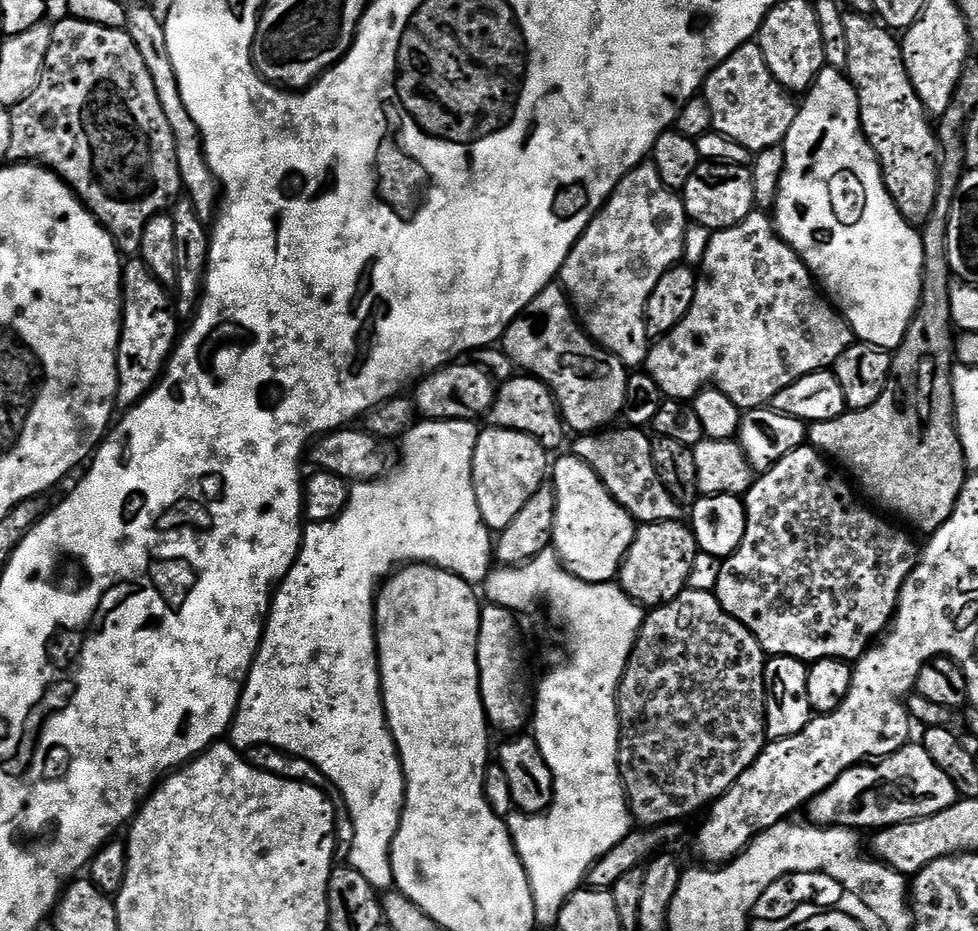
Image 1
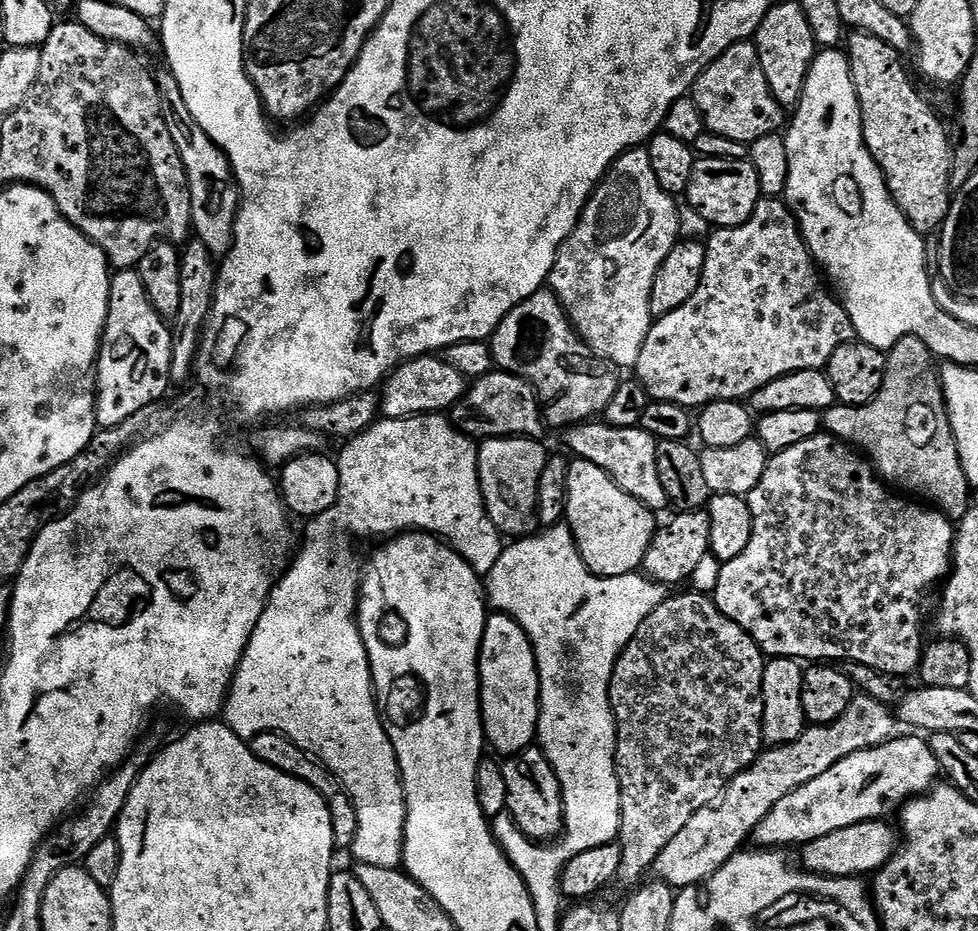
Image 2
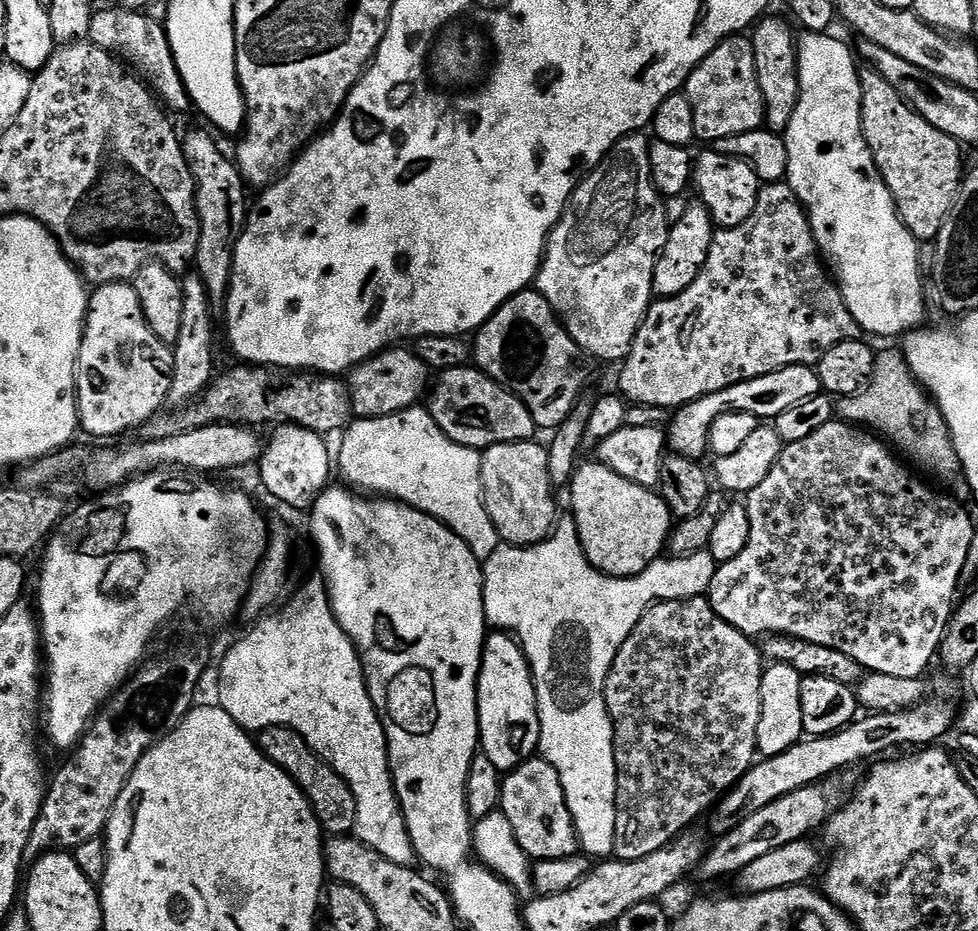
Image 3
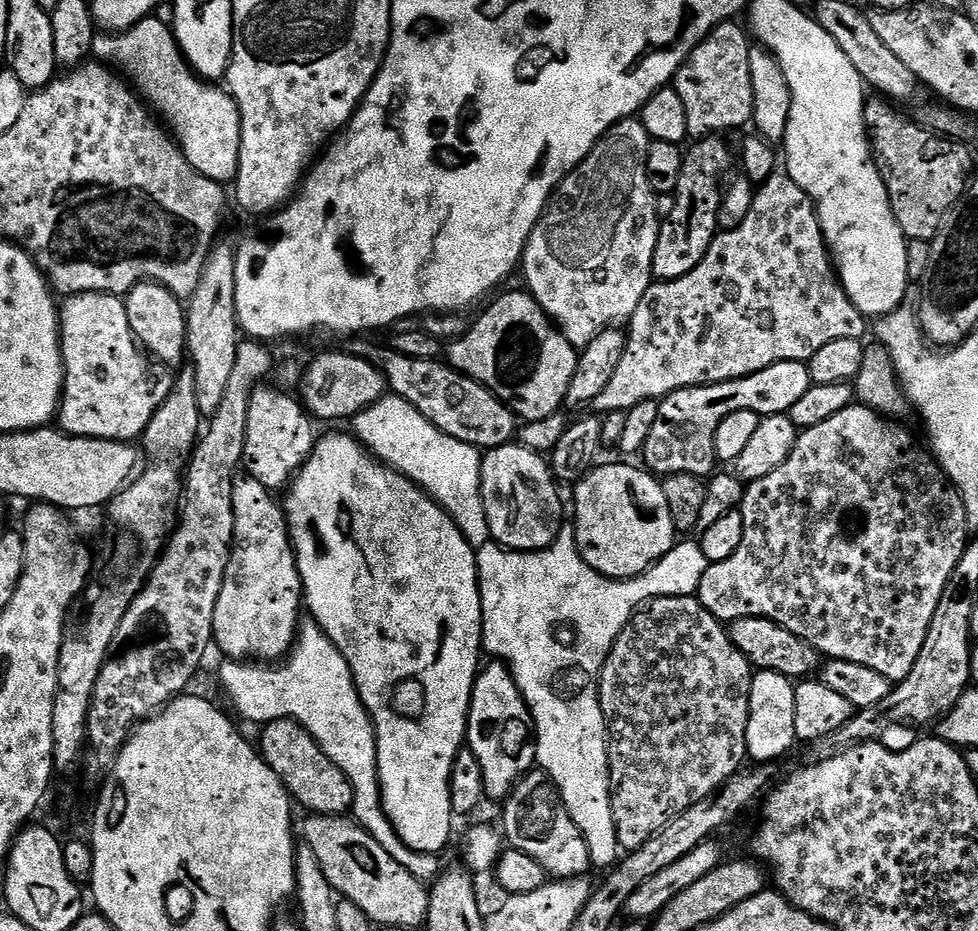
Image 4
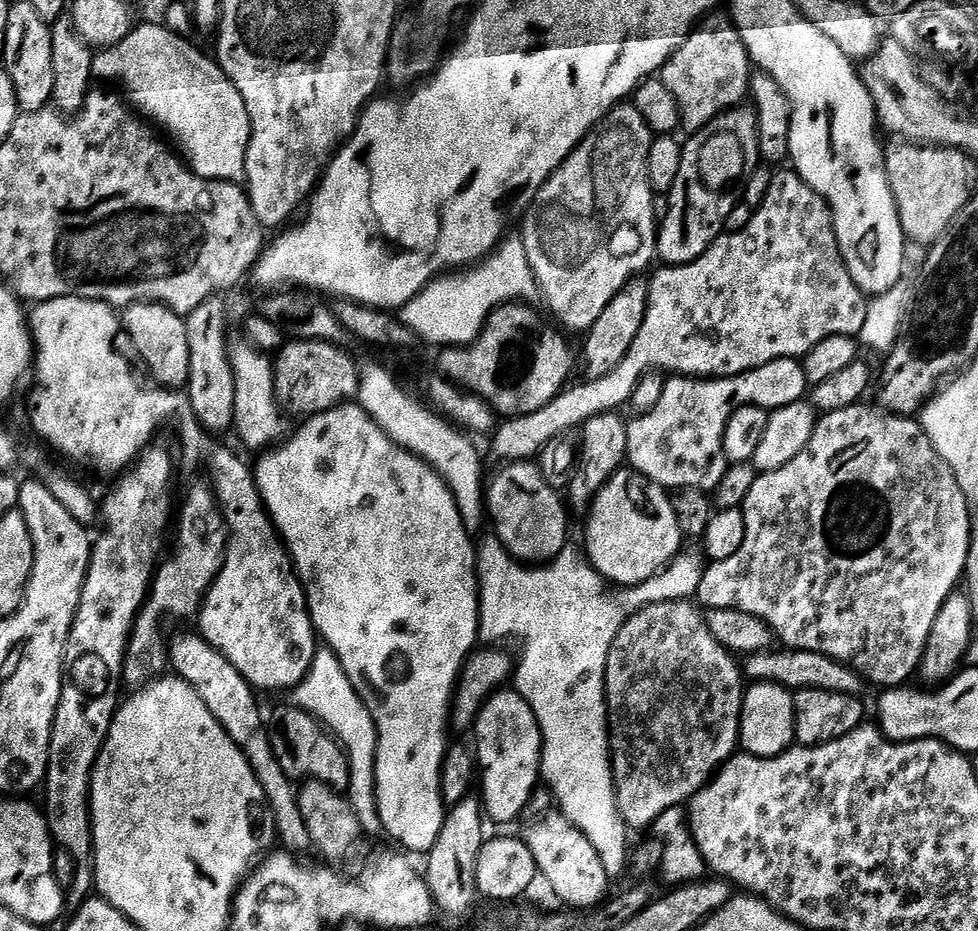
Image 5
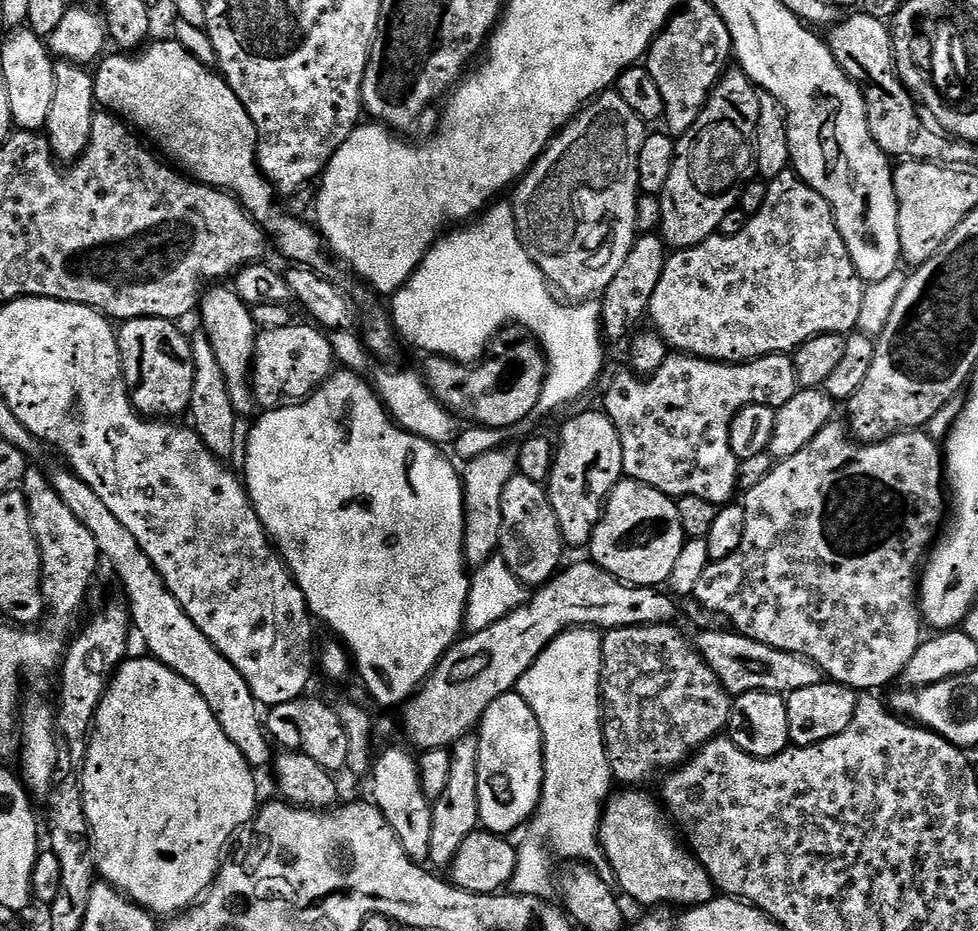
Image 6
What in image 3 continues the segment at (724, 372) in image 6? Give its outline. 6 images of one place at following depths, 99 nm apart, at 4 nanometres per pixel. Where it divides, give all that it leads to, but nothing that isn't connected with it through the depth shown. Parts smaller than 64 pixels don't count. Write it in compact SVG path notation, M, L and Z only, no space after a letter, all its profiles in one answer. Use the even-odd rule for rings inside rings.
M807 364L786 366L774 374L766 374L762 378L743 380L726 390L706 394L694 402L675 409L666 425L667 447L677 456L700 460L703 457L703 452L709 451L710 426L714 426L714 422L718 418L722 418L722 414L745 412L746 414L754 414L758 418L764 418L764 416L774 418L778 414L782 414L782 410L790 410L790 406L803 402L806 398L819 396L821 392L820 379L815 367Z

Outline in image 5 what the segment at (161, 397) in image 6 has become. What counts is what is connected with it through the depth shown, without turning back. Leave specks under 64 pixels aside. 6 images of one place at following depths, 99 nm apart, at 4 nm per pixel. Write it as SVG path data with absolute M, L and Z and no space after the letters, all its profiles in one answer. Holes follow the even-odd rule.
M149 302L147 304L131 304L123 309L122 328L128 331L128 340L134 351L140 355L148 372L157 380L164 390L180 390L188 383L190 370L190 346L186 342L185 317L170 310L165 304Z

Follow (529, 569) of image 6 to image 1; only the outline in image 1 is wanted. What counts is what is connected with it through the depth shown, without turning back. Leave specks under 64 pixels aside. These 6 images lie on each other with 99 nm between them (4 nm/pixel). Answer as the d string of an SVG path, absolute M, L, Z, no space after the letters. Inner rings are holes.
M485 427L474 446L473 486L481 517L493 533L514 522L522 506L546 482L550 472L549 453L534 438L505 428Z

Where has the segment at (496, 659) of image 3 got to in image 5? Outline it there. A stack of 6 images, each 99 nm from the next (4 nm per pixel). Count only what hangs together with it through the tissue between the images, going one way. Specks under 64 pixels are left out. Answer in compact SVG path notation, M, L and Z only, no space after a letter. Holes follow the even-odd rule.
M500 690L488 697L488 703L476 719L474 752L478 757L478 776L484 779L482 804L487 815L500 824L519 821L520 811L532 797L542 776L544 736L532 707L515 690Z

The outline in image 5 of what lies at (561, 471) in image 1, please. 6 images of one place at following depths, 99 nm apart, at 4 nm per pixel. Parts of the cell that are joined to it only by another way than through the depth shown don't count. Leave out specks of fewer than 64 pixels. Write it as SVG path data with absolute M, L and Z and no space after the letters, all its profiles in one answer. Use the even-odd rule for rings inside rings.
M616 472L592 501L588 514L588 533L584 536L585 542L588 543L587 559L605 581L613 580L616 583L613 585L631 586L646 582L651 576L656 576L662 569L667 568L682 551L678 518L674 518L669 493L647 480L641 472Z

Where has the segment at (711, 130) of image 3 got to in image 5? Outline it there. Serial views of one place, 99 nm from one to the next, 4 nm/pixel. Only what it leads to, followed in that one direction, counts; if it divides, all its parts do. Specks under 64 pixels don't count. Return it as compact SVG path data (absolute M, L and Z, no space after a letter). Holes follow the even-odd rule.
M709 14L693 27L691 34L678 46L676 53L667 60L660 69L658 78L674 94L674 102L678 102L680 111L680 128L691 134L702 130L714 118L718 118L731 108L739 108L749 99L752 87L754 65L748 56L746 46L742 42L742 34L732 23L731 15Z

